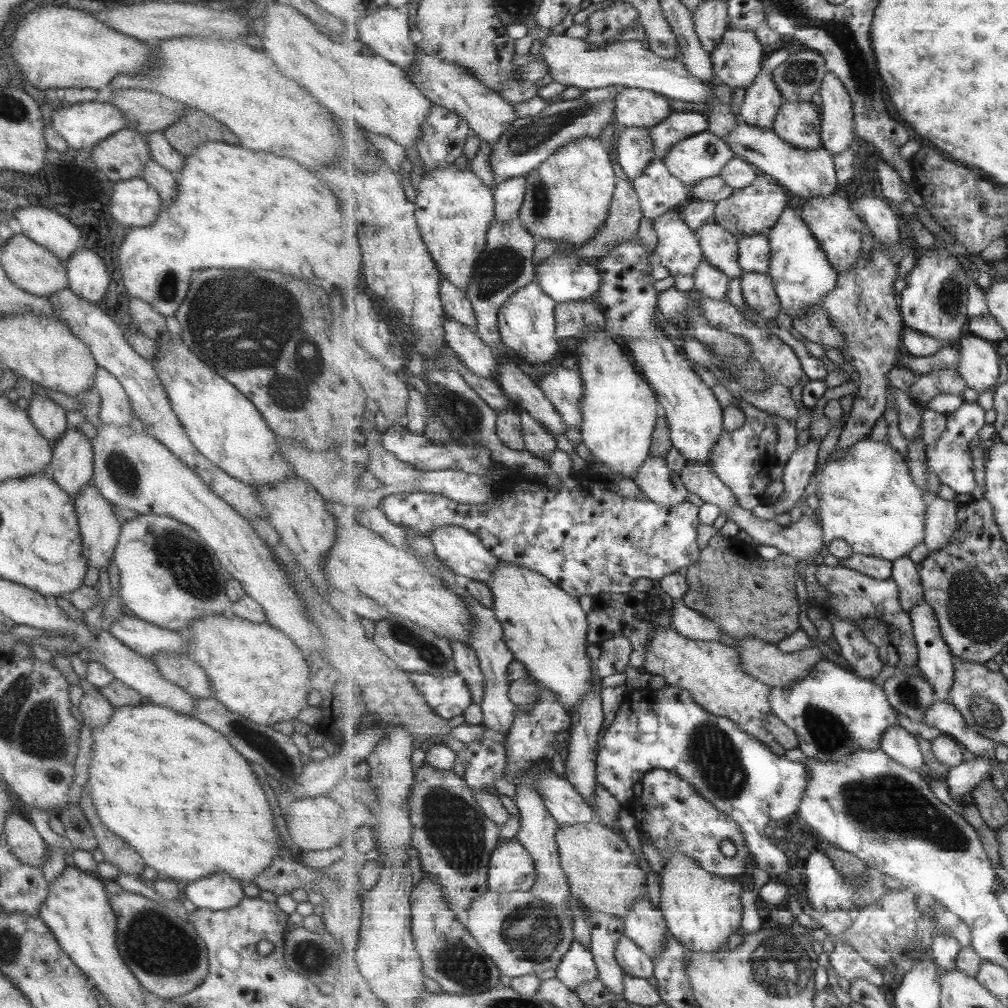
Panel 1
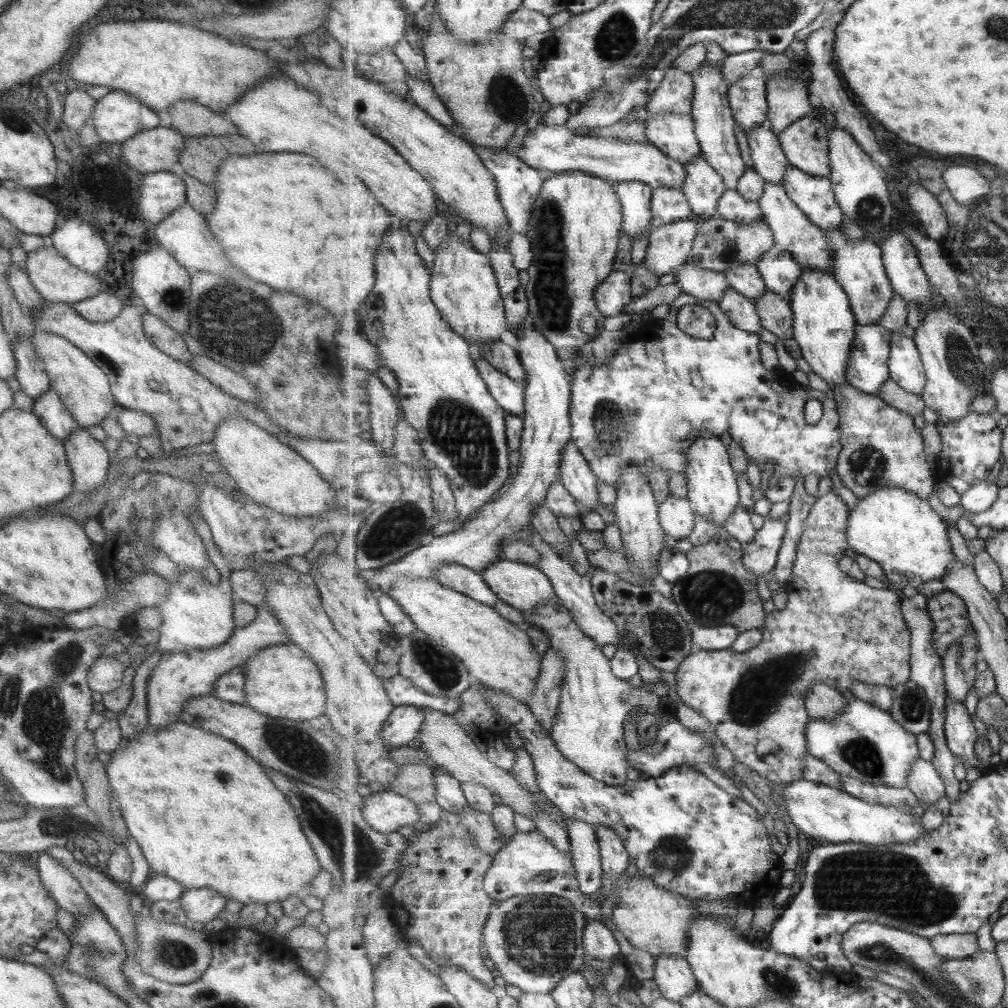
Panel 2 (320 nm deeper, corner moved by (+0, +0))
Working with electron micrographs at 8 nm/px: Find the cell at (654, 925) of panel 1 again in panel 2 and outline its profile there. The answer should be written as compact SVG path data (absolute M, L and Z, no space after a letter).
M681 955L657 957L653 979L663 997L679 1003L700 988L692 966Z

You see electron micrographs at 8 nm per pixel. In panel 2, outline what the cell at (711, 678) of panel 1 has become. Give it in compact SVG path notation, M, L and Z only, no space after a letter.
M832 489L817 498L798 547L786 607L768 613L763 640L745 653L696 649L675 673L681 702L710 722L735 761L750 766L782 790L790 782L804 778L805 757L810 753L807 731L812 721L805 702L813 685L825 683L837 691L851 692L861 681L894 690L912 678L912 630L905 620L899 593L871 588L841 570L840 560L850 548L849 521L847 504Z

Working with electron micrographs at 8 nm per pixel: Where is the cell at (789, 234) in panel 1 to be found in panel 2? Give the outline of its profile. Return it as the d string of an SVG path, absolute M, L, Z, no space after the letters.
M804 266L804 271L790 299L794 312L795 340L803 358L824 379L829 390L848 384L848 366L857 336L857 319L849 295L835 275Z

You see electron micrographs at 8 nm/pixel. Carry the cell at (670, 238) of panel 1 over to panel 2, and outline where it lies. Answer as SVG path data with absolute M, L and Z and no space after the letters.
M693 262L682 265L675 276L685 294L700 298L703 302L721 302L731 287L725 273L707 270Z

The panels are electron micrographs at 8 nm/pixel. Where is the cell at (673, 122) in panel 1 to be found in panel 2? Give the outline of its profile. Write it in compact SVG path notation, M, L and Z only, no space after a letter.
M537 125L533 132L526 133L520 149L517 150L517 156L534 169L550 170L553 173L581 171L603 178L611 184L644 182L653 190L662 186L682 188L688 177L684 164L673 160L651 142L579 135L567 125Z

